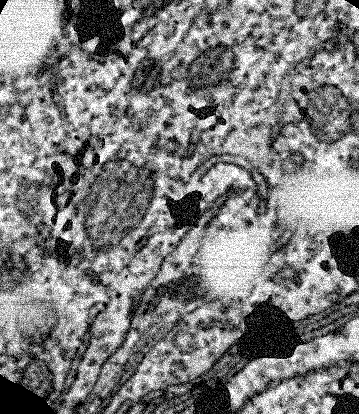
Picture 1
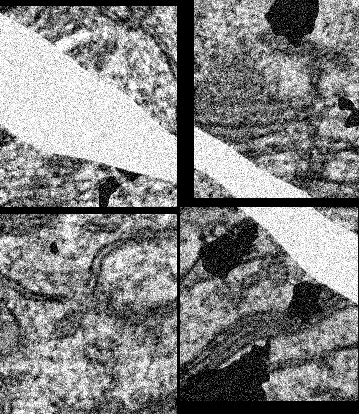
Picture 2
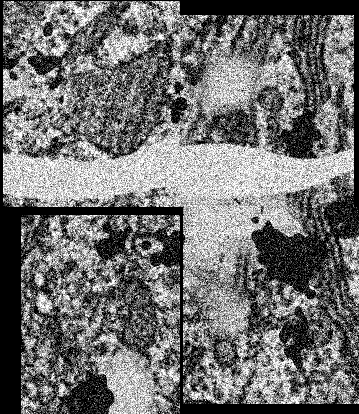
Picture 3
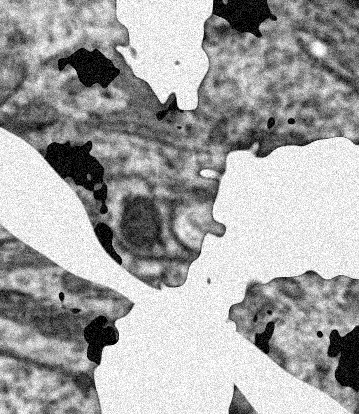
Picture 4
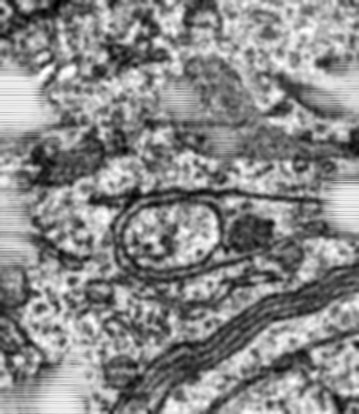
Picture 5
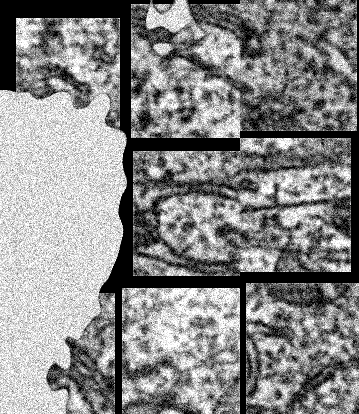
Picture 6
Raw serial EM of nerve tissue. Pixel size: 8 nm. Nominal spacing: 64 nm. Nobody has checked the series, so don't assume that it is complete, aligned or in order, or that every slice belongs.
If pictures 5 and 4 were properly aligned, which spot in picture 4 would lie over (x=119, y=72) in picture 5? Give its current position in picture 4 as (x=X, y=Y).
(x=230, y=51)

